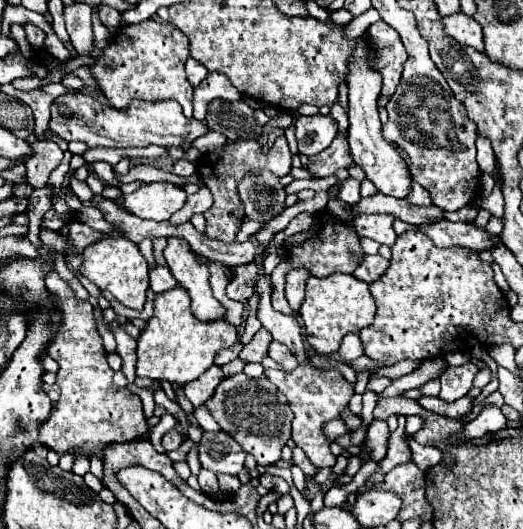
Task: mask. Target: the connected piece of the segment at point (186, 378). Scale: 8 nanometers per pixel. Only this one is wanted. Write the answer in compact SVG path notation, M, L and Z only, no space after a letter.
M182 286L172 288L170 292L156 294L154 318L148 320L146 328L138 338L138 368L136 374L152 380L178 382L180 386L196 380L212 364L220 348L230 348L238 342L238 328L230 322L212 320L202 322L190 310L190 296Z

